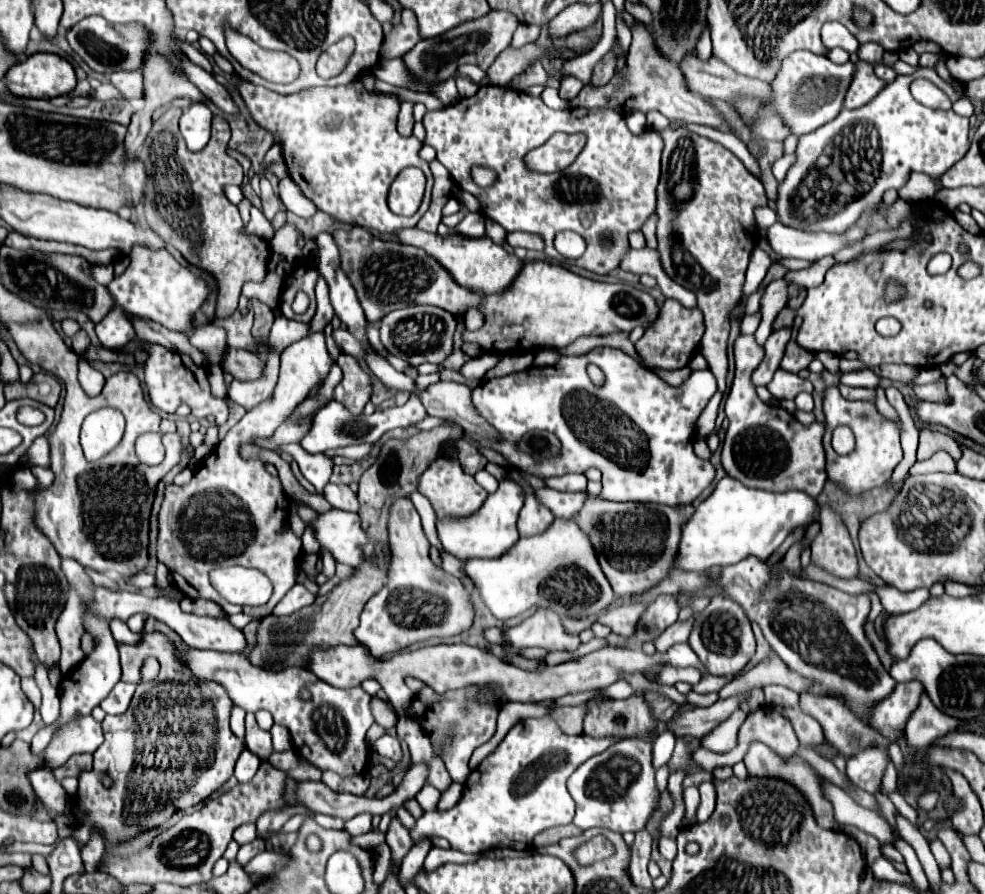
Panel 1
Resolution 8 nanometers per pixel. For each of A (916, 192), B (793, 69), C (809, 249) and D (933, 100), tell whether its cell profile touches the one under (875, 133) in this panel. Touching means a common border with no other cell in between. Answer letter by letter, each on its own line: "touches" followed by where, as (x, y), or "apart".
A: touches (918, 172)
B: touches (822, 124)
C: touches (814, 231)
D: touches (935, 86)

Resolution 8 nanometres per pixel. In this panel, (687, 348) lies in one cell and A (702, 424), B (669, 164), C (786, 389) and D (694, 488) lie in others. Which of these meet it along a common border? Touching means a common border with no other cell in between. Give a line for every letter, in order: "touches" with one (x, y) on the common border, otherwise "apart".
A: apart
B: touches (704, 327)
C: apart
D: touches (646, 366)

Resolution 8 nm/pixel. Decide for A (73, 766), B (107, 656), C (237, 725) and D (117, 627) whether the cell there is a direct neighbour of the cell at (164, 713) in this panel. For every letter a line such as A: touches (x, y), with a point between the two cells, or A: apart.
A: touches (87, 770)
B: touches (120, 661)
C: touches (230, 726)
D: touches (132, 643)

